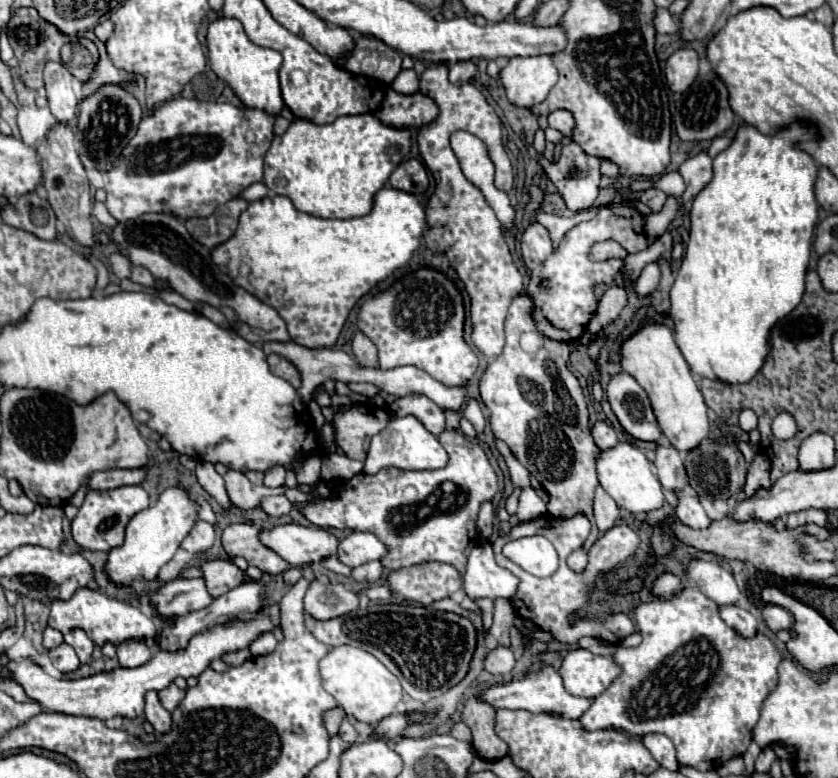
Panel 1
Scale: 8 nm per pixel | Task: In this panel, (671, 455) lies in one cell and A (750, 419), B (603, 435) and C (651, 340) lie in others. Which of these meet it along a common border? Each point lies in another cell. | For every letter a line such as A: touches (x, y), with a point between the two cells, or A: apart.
A: apart
B: apart
C: touches (673, 446)

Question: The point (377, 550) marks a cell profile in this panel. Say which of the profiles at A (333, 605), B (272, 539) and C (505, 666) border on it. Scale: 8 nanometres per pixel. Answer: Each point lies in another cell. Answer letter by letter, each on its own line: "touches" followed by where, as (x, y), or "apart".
A: apart
B: touches (337, 546)
C: apart

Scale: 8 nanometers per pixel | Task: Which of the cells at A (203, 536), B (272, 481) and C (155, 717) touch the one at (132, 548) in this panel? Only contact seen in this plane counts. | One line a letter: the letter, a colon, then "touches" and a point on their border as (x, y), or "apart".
A: touches (187, 533)
B: apart
C: apart

